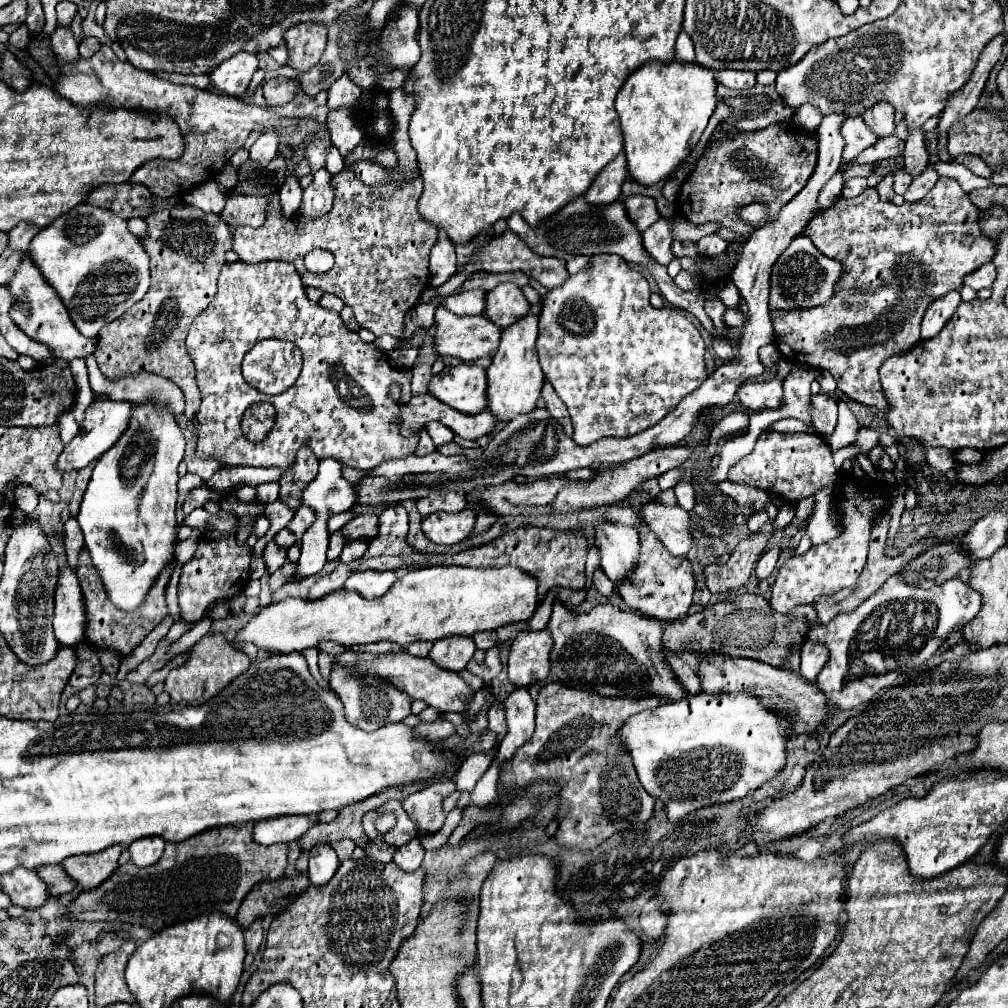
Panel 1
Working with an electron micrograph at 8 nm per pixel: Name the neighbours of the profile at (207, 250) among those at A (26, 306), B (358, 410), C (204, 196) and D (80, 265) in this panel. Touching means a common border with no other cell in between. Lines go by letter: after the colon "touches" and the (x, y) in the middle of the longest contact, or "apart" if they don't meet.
A: touches (95, 346)
B: touches (186, 337)
C: touches (202, 209)
D: touches (143, 296)

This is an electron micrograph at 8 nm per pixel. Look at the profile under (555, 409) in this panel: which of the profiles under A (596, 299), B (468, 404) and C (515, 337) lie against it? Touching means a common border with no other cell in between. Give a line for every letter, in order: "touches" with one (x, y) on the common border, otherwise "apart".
A: touches (563, 403)
B: apart
C: touches (542, 387)

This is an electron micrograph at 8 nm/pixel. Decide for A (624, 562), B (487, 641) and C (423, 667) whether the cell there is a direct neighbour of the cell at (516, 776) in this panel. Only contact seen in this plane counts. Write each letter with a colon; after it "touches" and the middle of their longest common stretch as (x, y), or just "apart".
A: apart
B: apart
C: apart

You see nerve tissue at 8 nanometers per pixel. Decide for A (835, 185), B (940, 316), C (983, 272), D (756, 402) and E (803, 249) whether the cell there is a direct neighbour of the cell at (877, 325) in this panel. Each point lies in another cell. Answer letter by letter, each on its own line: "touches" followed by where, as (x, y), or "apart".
A: touches (830, 205)
B: touches (929, 305)
C: touches (975, 270)
D: touches (788, 359)
E: touches (835, 284)

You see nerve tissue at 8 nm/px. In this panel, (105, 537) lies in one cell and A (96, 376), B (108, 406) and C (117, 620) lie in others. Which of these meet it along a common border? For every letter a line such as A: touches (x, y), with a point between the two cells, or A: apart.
A: touches (159, 405)
B: touches (120, 435)
C: touches (107, 592)

